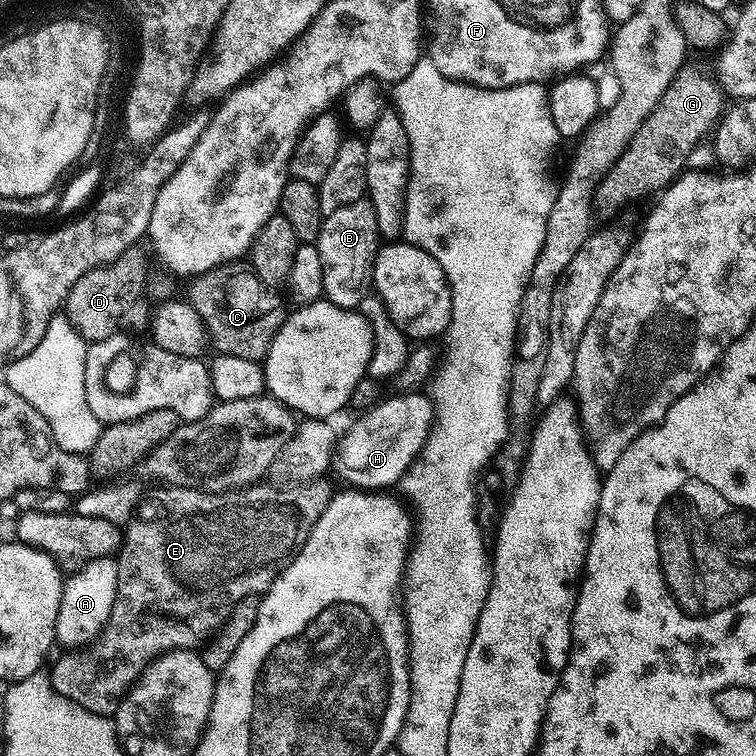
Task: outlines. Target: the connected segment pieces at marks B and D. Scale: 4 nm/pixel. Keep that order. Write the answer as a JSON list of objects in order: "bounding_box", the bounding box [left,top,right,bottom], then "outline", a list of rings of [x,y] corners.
[{"bounding_box":[315,199,381,309],"outline":[[[371,199],[356,200],[350,206],[342,206],[334,214],[325,216],[315,242],[318,258],[322,258],[323,299],[334,306],[359,309],[362,298],[370,292],[372,263],[381,242]]]},{"bounding_box":[66,246,149,341],"outline":[[[137,246],[126,250],[114,262],[82,274],[82,278],[74,282],[66,301],[66,315],[85,341],[105,340],[113,336],[121,327],[124,311],[143,294],[144,283],[148,280],[149,253],[142,249]]]}]

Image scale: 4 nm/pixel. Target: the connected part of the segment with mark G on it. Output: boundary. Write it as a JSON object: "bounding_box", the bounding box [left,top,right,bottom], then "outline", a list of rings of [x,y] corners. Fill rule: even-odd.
{"bounding_box":[592,66,725,216],"outline":[[[684,66],[670,82],[666,94],[654,106],[654,110],[642,122],[626,150],[614,162],[614,166],[600,179],[592,193],[592,207],[595,215],[610,216],[631,200],[642,196],[659,194],[685,171],[688,155],[700,144],[704,135],[715,129],[725,111],[725,93],[715,79],[696,68]],[[708,132],[708,133],[707,133]]]}

